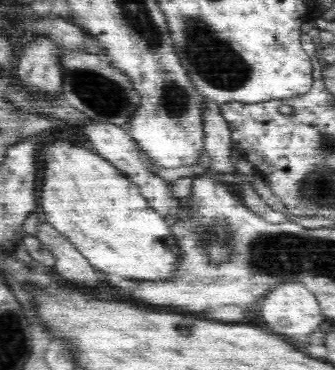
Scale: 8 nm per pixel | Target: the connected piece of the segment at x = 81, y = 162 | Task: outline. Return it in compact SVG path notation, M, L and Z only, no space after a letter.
M48 142L44 146L44 178L42 178L42 210L46 221L60 234L63 234L87 259L104 274L116 274L119 279L149 280L160 282L176 274L176 264L180 258L178 241L170 236L171 226L166 218L150 210L147 199L142 196L140 187L132 179L124 176L117 166L96 152L80 148L70 142Z

